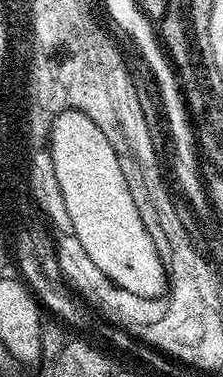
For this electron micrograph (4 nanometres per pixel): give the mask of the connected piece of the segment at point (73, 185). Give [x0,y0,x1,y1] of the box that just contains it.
[50,109,169,298]

